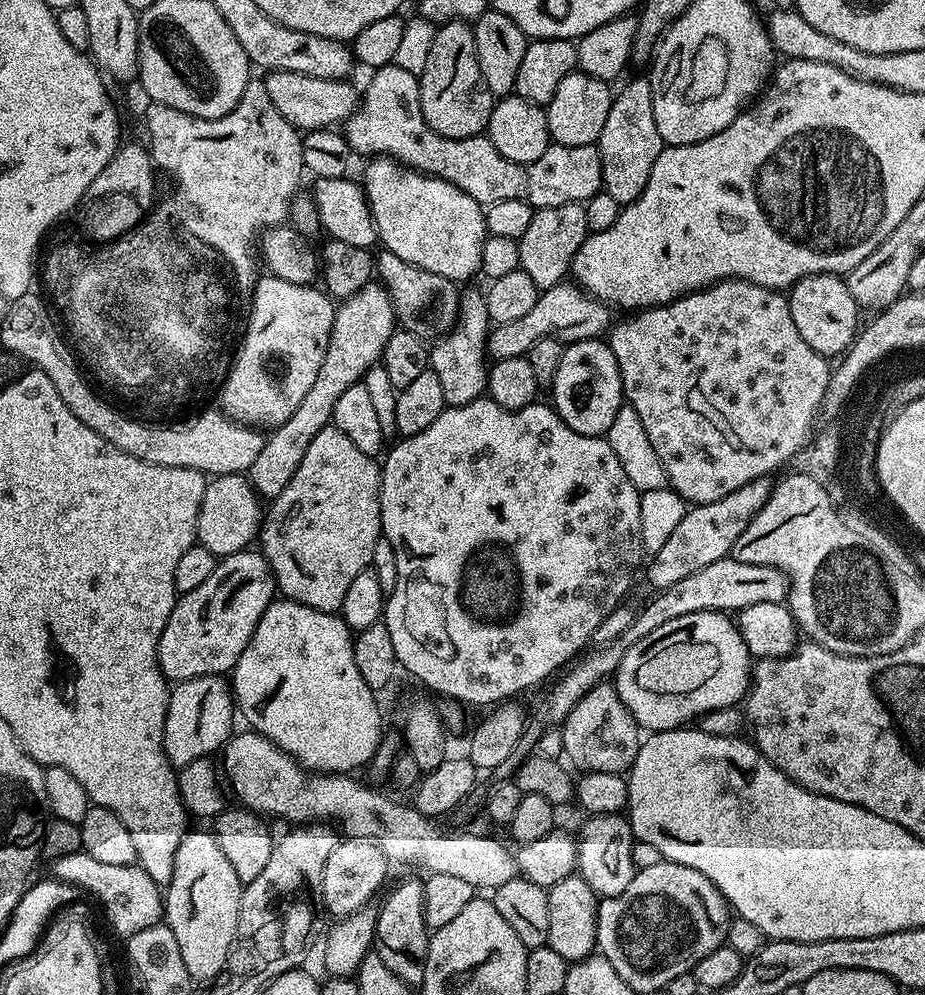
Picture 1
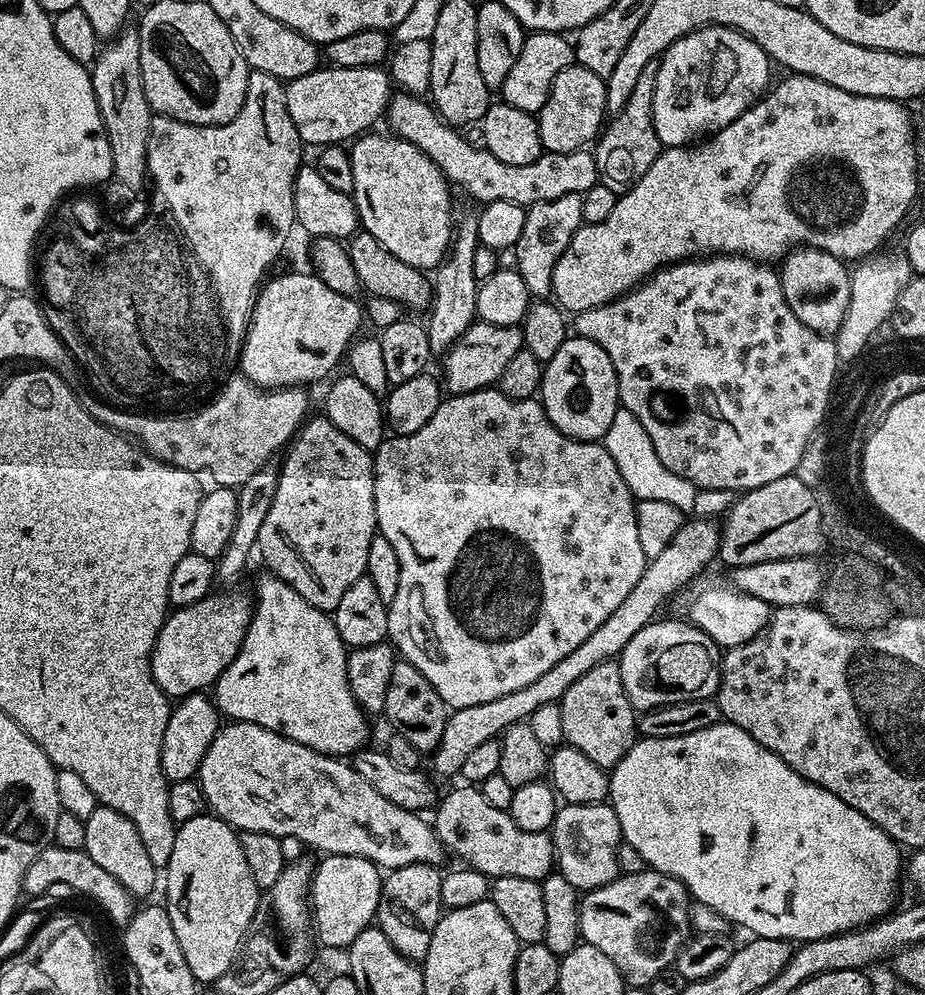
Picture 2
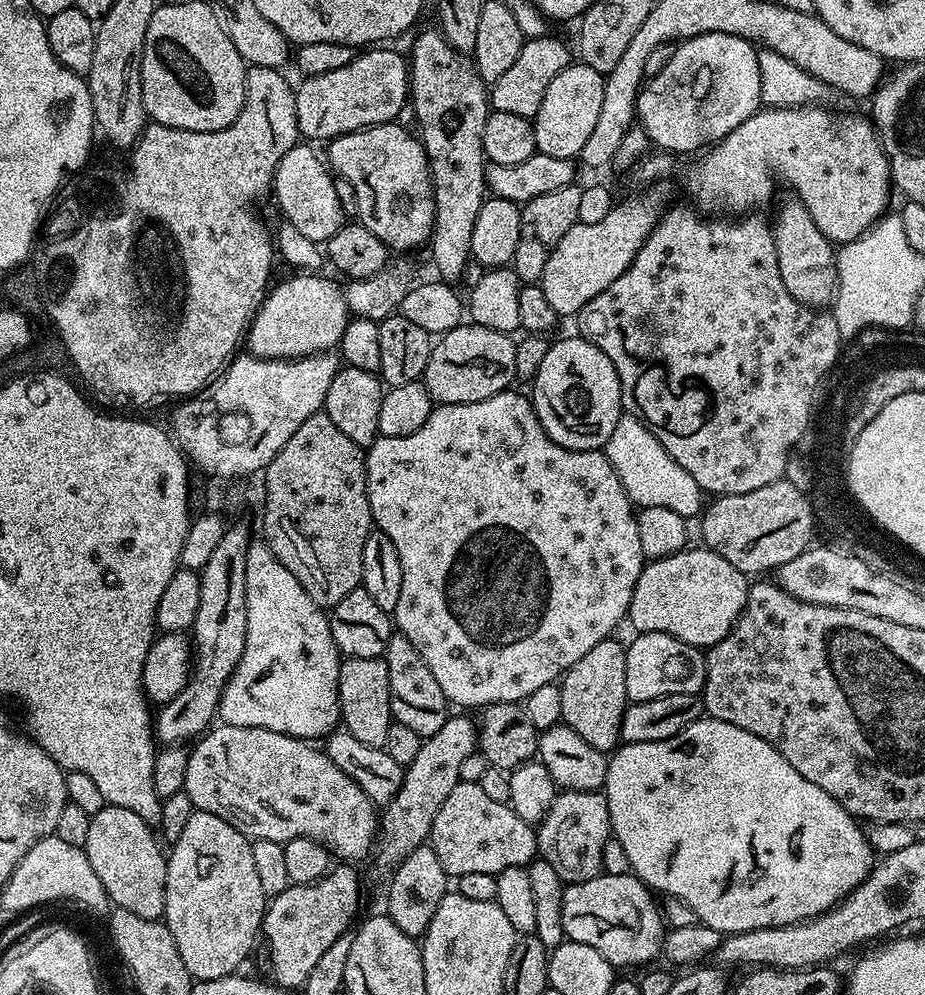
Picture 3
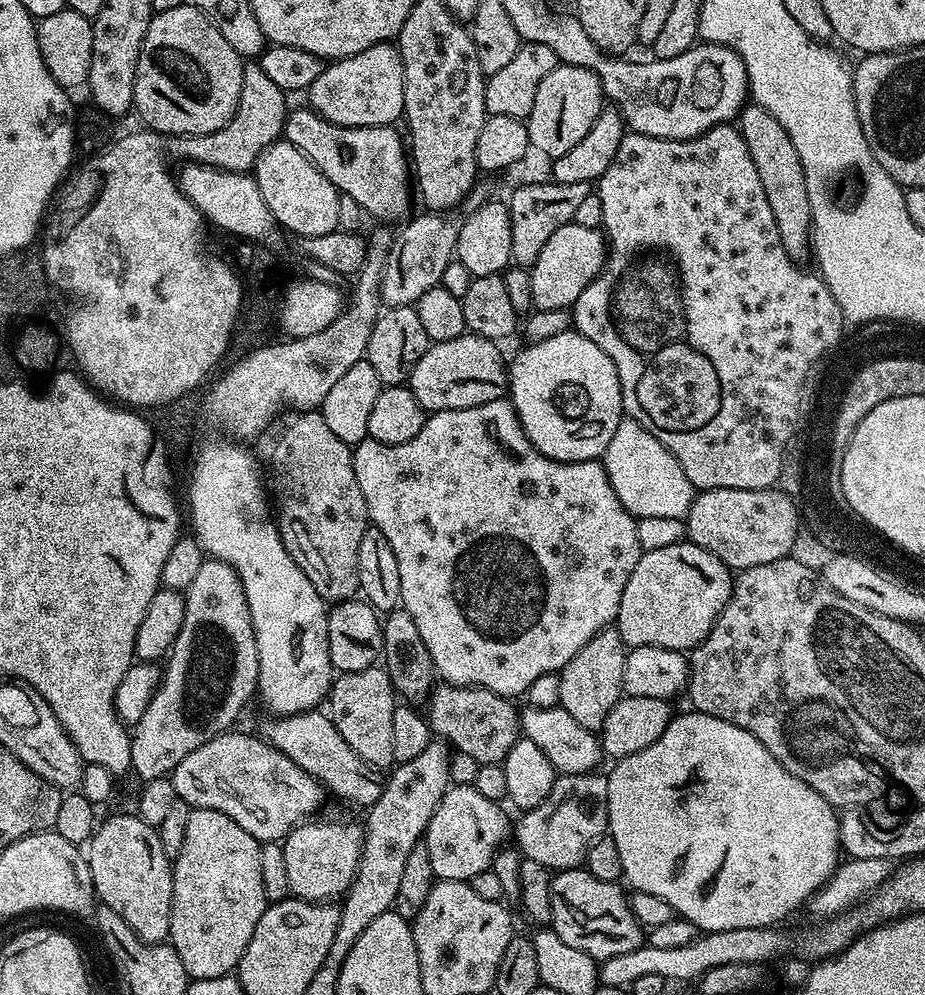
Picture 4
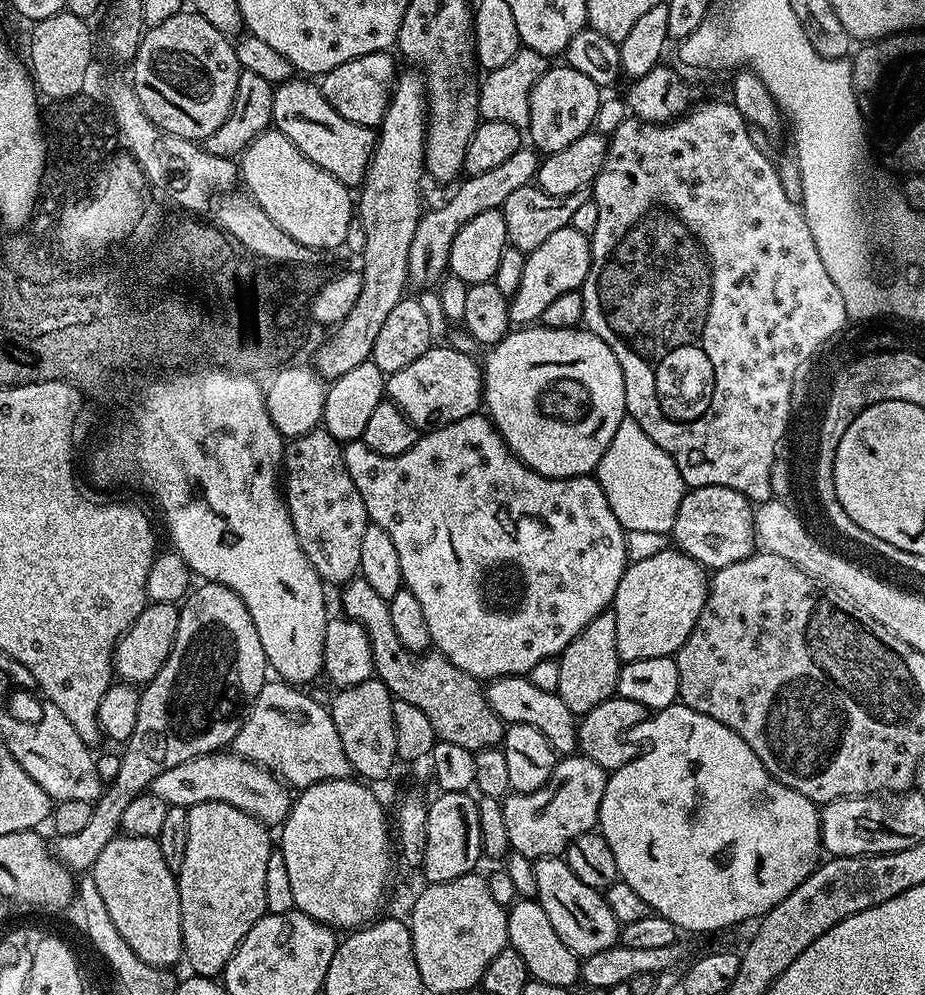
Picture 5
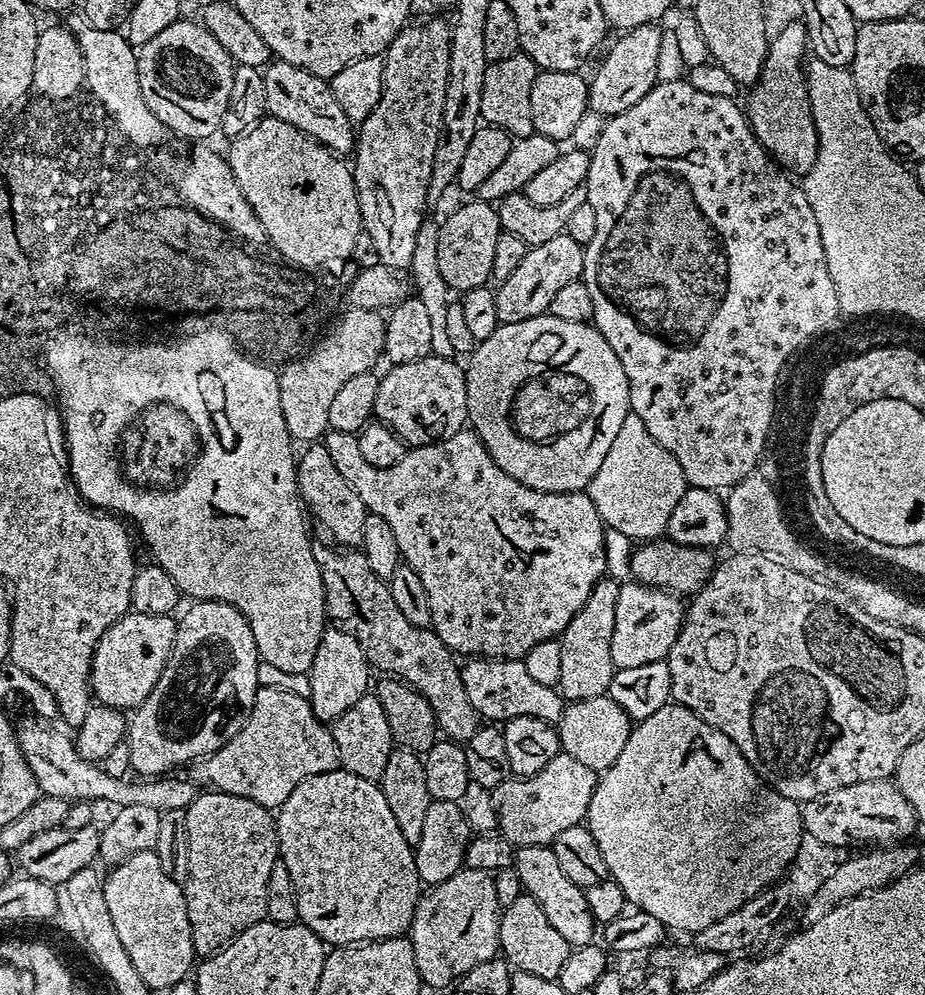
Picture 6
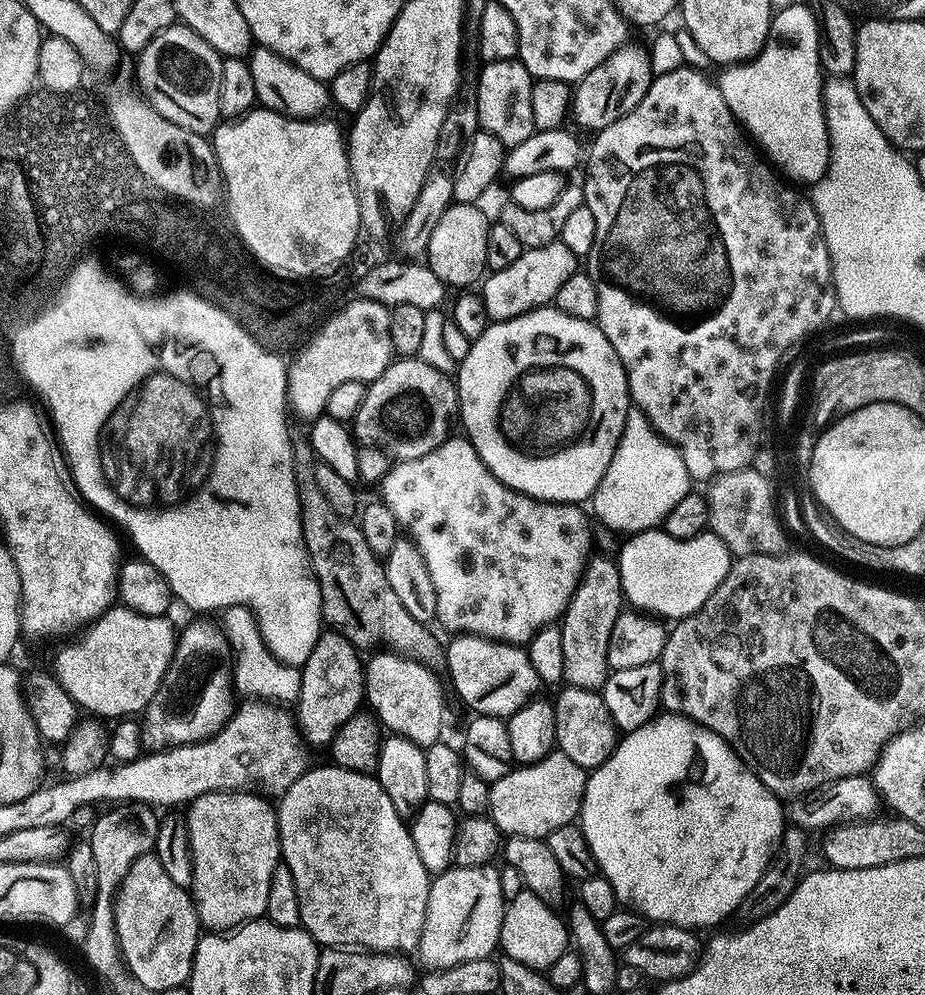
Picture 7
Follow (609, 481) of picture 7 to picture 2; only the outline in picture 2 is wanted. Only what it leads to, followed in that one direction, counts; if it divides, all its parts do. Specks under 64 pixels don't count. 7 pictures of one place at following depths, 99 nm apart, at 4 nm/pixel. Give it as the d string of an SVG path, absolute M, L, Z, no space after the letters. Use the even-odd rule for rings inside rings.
M623 406L614 414L614 422L610 422L610 430L602 438L604 449L614 458L614 466L618 466L618 474L622 474L622 482L630 486L632 495L637 501L654 499L668 502L683 514L689 512L696 504L698 489L686 478L674 474L674 470L666 470L662 458L658 458L658 450L654 450L654 442L650 442L650 434L646 434L646 426L630 414Z

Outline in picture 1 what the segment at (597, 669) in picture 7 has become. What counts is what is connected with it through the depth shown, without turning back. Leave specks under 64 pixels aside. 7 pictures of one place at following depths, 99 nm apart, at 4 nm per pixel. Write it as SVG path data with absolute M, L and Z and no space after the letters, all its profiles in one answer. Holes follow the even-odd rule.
M601 682L594 685L577 702L562 725L564 756L572 759L584 772L627 773L632 767L642 743L642 729L626 710L616 692L615 683Z

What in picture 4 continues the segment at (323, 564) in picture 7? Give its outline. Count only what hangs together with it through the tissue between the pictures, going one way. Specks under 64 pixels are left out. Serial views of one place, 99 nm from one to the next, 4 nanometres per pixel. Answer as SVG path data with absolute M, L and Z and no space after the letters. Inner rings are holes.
M437 683L432 695L426 701L426 719L433 733L441 741L447 742L456 752L465 752L474 758L474 762L482 764L503 764L506 754L522 739L520 730L520 712L507 696L499 696L485 688L467 688L457 684Z

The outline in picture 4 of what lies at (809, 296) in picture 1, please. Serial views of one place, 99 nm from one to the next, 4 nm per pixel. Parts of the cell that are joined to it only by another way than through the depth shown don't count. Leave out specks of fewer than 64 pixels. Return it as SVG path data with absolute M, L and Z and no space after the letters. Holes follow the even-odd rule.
M754 102L740 109L738 127L750 150L750 158L754 158L754 166L758 166L758 178L762 178L762 190L766 190L770 210L774 210L774 222L778 226L778 238L782 238L782 246L793 258L809 255L812 238L810 194L806 194L806 178L790 134L782 130L774 114Z

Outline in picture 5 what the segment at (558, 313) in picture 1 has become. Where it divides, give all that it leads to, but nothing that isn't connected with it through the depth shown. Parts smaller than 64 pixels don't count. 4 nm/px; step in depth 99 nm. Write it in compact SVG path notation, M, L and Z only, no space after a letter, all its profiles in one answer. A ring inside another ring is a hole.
M433 346L422 354L422 358L414 358L410 366L391 373L386 380L386 396L393 404L396 404L406 414L406 418L418 430L431 430L445 424L453 424L467 416L477 415L482 408L482 397L484 394L484 373L482 364L475 355L468 355L462 350L449 346Z

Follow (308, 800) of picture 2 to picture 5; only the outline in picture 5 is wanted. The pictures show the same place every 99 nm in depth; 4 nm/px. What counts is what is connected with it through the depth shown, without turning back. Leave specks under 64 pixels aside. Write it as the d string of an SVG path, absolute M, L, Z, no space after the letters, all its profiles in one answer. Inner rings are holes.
M232 750L207 752L168 770L168 804L174 808L190 809L202 802L226 802L230 806L238 806L238 810L263 824L280 826L292 808L293 799L289 785L279 776L254 762L243 760Z

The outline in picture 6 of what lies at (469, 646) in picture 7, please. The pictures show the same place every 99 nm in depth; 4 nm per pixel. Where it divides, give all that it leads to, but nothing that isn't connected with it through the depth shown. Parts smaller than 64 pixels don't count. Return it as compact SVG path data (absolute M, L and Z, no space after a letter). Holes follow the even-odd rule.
M472 658L463 665L460 677L466 686L466 694L474 710L485 721L503 722L510 718L533 716L556 722L564 713L566 703L564 697L556 688L542 686L542 682L537 682L526 671L523 659Z

